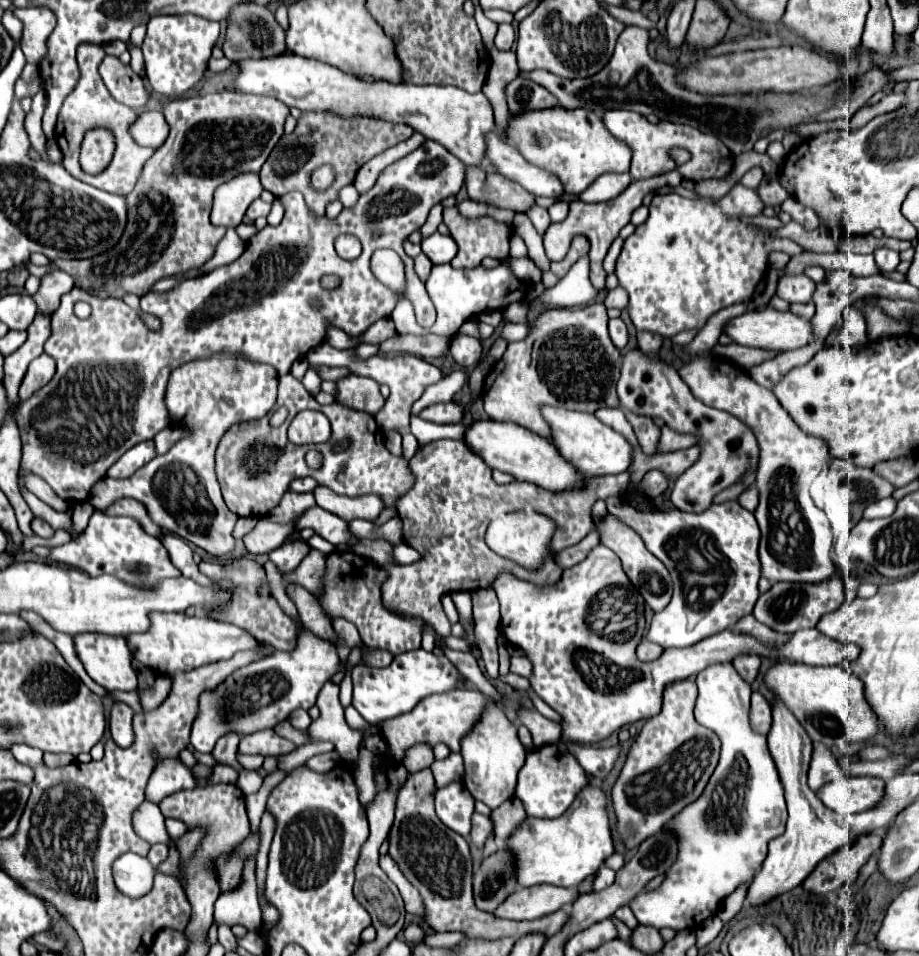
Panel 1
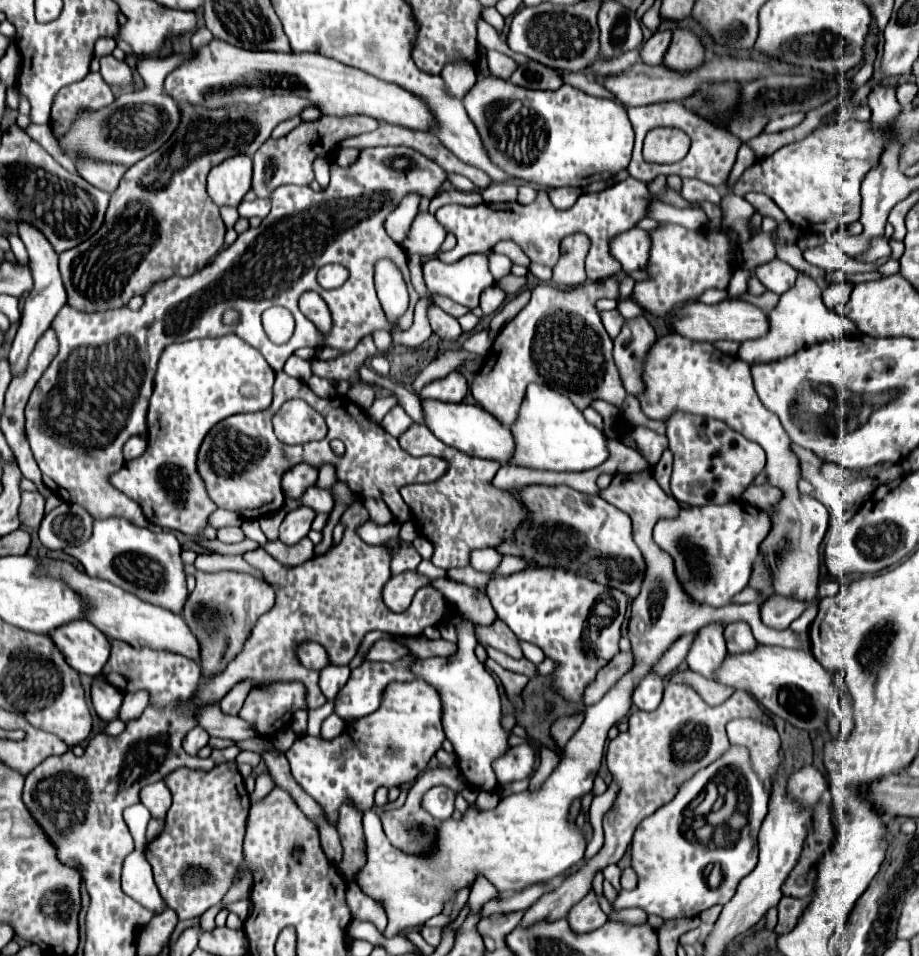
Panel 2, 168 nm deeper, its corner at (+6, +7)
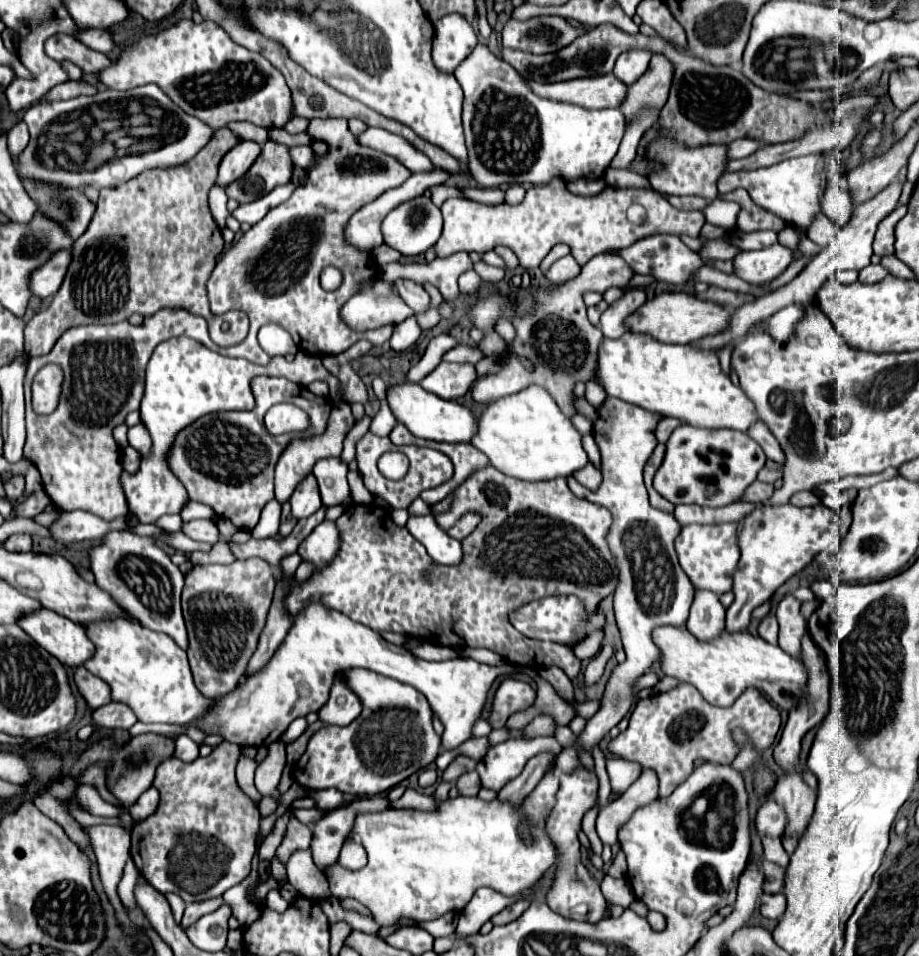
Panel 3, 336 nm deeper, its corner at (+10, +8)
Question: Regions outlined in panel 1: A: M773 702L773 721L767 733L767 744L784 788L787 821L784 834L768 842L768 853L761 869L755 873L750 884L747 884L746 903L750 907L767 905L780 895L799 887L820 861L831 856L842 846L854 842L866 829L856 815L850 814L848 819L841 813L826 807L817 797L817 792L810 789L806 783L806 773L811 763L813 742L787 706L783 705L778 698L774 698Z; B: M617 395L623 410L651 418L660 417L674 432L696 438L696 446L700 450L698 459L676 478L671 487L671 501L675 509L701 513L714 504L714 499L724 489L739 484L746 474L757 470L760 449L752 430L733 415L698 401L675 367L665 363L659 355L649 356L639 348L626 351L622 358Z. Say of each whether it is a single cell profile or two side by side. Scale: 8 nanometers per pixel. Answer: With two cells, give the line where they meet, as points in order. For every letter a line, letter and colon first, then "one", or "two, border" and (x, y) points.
A: one
B: one

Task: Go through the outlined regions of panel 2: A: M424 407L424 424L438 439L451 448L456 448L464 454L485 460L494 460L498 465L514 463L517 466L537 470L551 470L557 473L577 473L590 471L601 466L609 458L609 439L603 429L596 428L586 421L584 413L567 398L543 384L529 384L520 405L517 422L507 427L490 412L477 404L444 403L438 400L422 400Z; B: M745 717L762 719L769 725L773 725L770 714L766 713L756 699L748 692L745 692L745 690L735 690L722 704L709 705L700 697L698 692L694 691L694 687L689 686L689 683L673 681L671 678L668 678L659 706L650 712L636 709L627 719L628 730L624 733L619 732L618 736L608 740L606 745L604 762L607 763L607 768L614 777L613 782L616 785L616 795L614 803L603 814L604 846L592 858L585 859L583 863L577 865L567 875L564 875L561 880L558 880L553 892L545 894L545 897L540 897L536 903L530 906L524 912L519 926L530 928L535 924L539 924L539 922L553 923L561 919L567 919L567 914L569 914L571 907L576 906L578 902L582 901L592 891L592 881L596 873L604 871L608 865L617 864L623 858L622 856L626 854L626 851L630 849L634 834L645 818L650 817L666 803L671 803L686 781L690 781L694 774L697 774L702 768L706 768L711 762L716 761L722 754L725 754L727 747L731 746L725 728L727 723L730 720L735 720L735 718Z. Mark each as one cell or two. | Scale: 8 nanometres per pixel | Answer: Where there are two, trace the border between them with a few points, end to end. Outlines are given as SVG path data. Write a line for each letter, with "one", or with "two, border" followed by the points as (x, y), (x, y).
A: two, border (509, 426), (515, 443), (511, 462)
B: one

